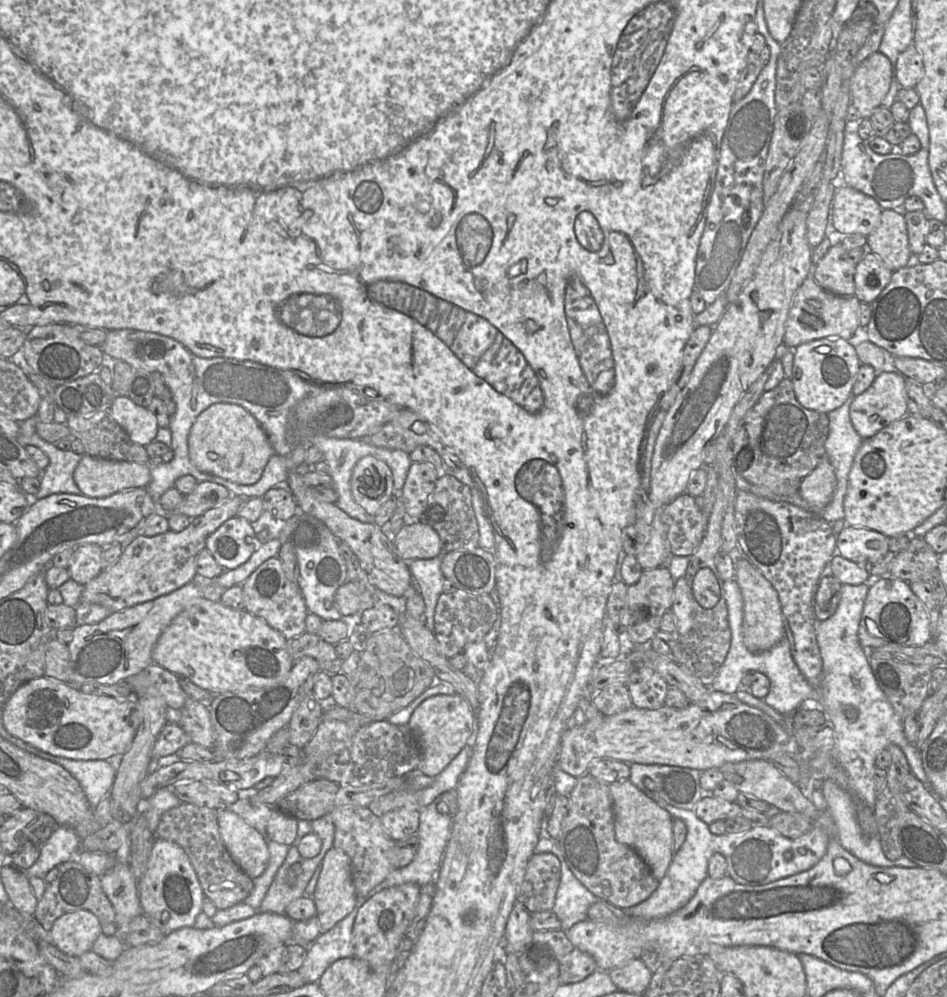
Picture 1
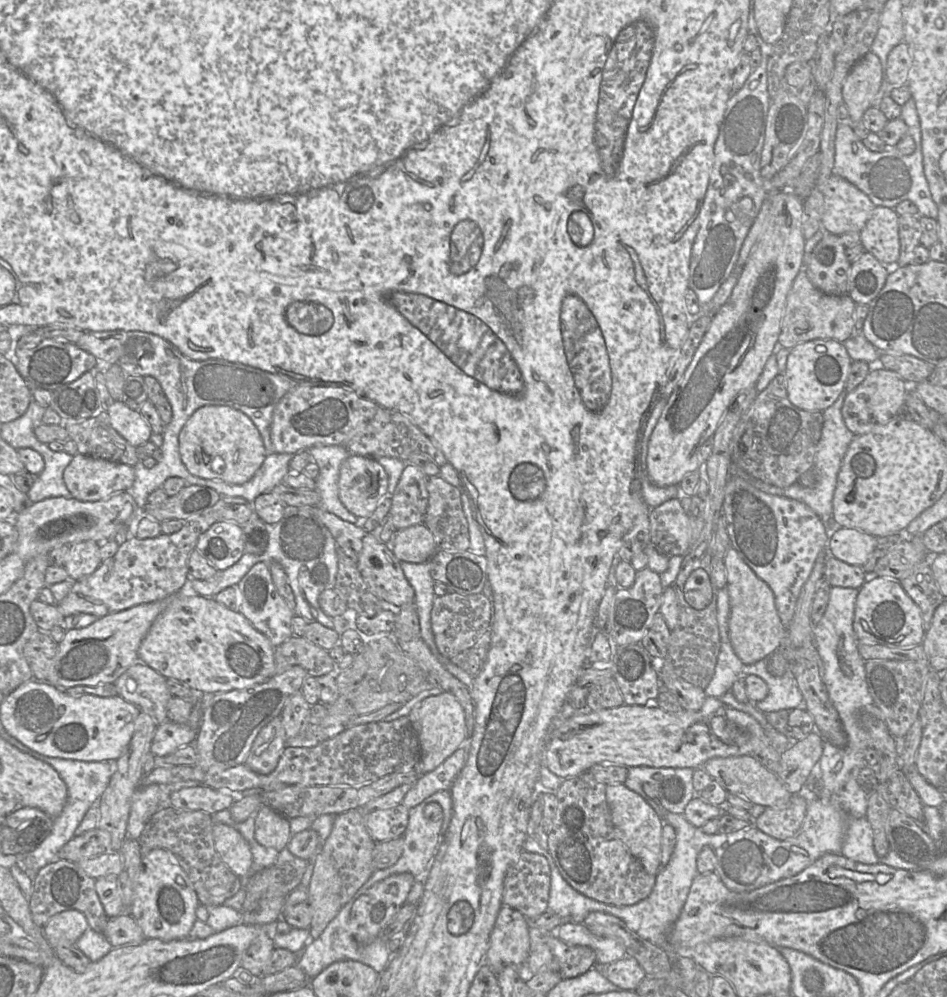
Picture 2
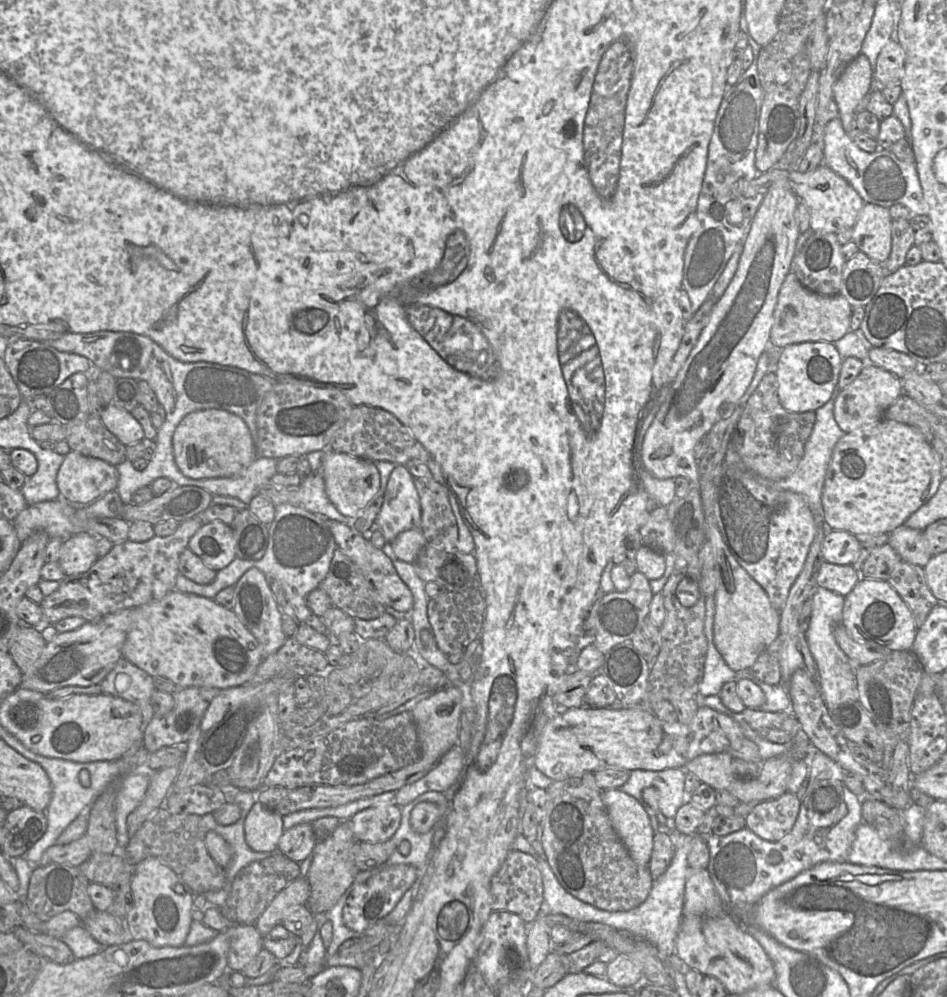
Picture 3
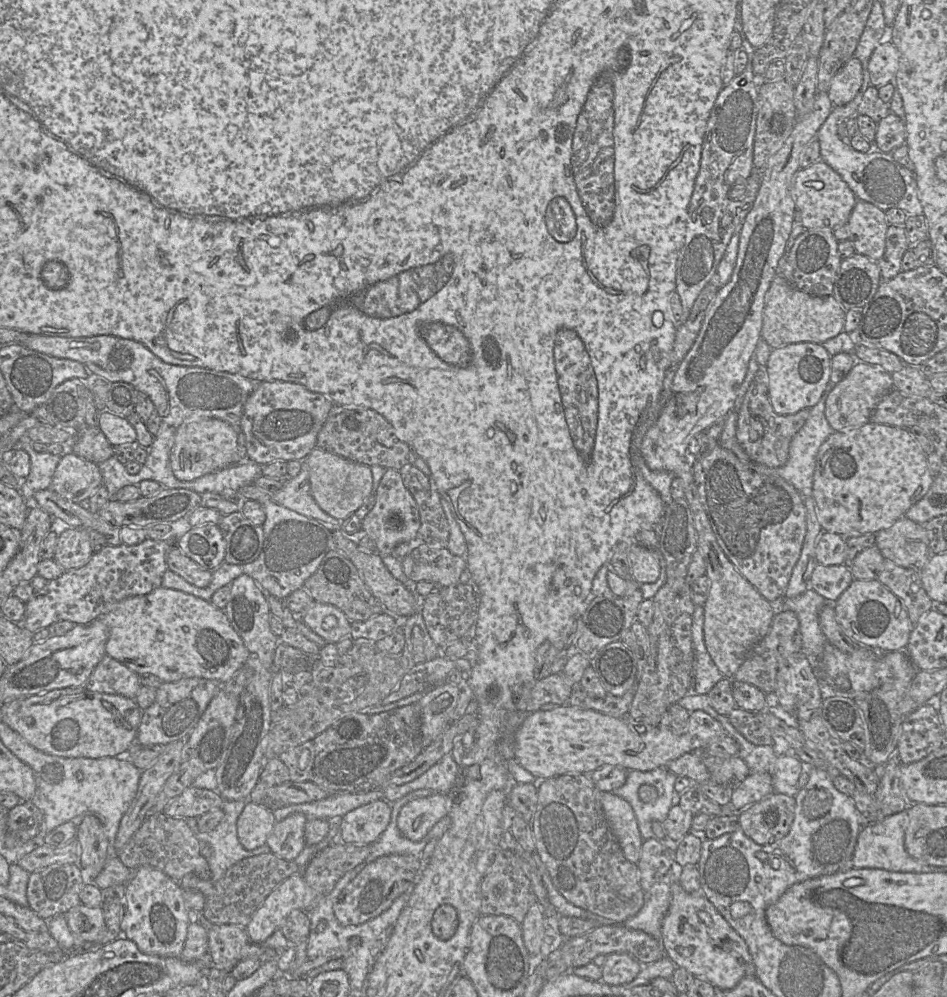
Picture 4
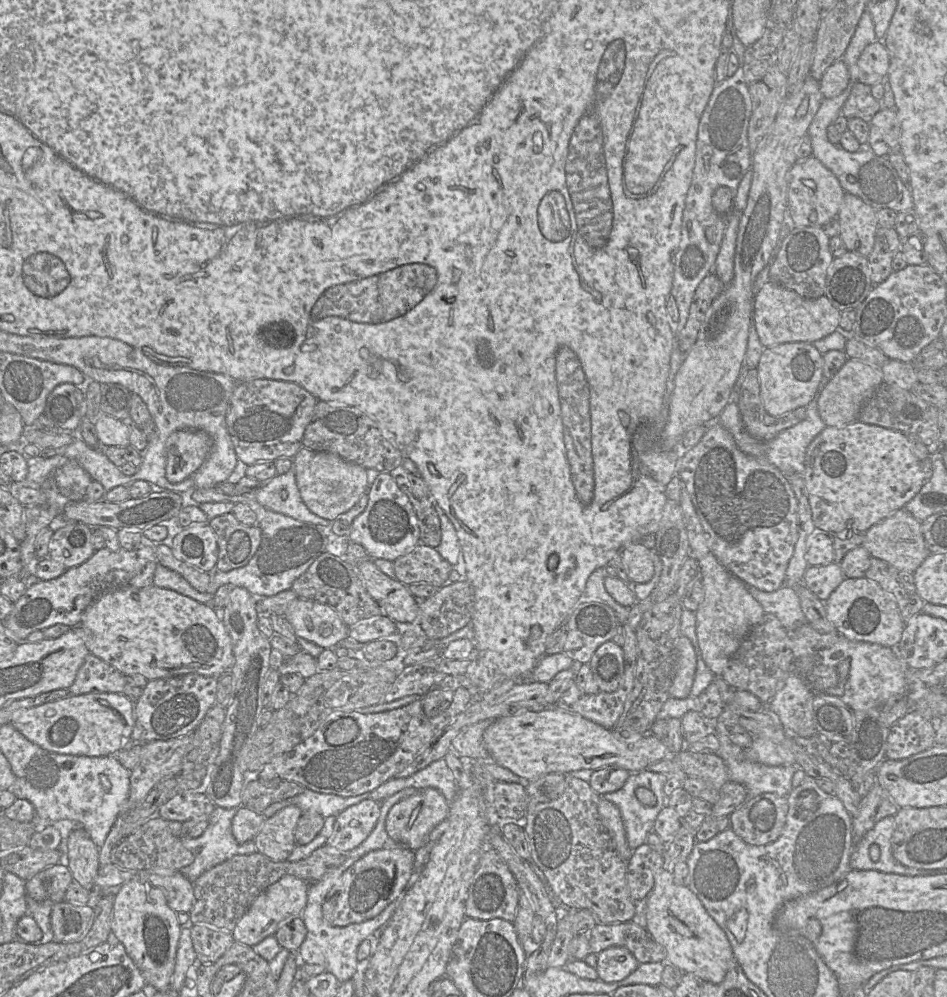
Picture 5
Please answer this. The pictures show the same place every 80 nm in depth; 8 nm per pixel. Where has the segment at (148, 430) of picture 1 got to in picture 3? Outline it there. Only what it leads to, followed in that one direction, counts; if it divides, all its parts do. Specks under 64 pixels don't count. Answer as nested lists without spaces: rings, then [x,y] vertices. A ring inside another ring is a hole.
[[[110,404],[102,409],[100,417],[106,428],[125,446],[133,445],[145,438],[141,424],[124,409]]]

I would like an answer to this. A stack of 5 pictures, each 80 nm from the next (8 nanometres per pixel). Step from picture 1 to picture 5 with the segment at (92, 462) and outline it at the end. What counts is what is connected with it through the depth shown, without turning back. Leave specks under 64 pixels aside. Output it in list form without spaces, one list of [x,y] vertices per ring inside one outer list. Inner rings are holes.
[[[66,459],[55,470],[55,480],[61,494],[75,502],[84,499],[93,479],[78,462]]]

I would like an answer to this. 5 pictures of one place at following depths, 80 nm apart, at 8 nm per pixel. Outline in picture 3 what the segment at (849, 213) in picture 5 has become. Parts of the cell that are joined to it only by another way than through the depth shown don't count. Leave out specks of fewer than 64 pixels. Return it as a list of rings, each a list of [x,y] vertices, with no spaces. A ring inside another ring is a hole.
[[[864,203],[852,227],[852,241],[861,252],[877,263],[884,263],[890,255],[892,220],[889,208]]]

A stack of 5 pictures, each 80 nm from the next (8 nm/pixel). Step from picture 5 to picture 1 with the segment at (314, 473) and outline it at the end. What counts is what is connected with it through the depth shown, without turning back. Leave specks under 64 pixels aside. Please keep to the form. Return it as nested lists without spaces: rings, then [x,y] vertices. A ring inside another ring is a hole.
[[[365,456],[353,468],[350,488],[354,501],[375,516],[393,493],[391,469],[384,461]]]

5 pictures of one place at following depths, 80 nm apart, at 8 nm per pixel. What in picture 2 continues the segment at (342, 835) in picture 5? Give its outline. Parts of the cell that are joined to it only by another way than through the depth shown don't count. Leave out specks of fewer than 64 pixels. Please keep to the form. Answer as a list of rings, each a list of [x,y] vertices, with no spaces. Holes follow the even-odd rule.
[[[398,804],[388,809],[375,809],[364,815],[366,827],[375,842],[400,838],[408,825],[409,808]]]

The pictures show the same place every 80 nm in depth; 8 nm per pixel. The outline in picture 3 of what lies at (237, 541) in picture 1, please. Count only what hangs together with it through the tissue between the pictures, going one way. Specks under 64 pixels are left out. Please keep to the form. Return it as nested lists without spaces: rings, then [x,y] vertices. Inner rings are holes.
[[[221,521],[204,524],[188,542],[188,549],[216,572],[236,558],[235,547],[236,538],[231,526]]]

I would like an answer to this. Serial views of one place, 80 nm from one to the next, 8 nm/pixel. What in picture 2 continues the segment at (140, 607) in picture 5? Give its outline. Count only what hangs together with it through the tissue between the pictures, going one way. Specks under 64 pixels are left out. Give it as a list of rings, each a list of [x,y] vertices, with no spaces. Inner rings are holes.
[[[177,595],[156,618],[142,640],[138,657],[167,679],[176,679],[194,691],[225,693],[260,684],[275,675],[275,647],[238,611],[232,611],[214,598],[200,595]]]

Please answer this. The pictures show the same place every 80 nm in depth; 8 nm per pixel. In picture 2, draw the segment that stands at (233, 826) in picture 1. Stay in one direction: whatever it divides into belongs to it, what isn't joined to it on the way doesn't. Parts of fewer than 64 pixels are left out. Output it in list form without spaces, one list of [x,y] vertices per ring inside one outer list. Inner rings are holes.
[[[214,823],[214,843],[217,852],[229,869],[242,879],[250,878],[252,853],[248,842],[234,828]]]

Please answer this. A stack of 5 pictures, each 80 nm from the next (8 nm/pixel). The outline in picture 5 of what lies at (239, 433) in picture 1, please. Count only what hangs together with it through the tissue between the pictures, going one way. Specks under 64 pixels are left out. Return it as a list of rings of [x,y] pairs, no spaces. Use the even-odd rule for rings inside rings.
[[[181,430],[169,440],[166,458],[166,479],[179,483],[194,474],[205,462],[213,441],[201,430]]]

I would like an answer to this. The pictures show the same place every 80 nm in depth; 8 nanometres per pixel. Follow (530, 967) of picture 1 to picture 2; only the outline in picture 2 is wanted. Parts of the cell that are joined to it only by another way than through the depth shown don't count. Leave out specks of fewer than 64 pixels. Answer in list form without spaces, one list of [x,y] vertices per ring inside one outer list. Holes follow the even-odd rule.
[[[546,933],[544,941],[559,965],[562,979],[581,975],[596,963],[595,952],[588,946],[567,944],[555,933]]]

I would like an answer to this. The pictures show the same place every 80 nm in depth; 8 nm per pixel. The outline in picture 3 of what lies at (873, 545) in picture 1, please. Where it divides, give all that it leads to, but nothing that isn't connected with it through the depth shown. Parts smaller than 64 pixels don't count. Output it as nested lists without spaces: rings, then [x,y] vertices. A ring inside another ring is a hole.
[[[831,531],[822,542],[823,559],[833,564],[853,565],[861,550],[862,546],[857,537],[847,531]]]

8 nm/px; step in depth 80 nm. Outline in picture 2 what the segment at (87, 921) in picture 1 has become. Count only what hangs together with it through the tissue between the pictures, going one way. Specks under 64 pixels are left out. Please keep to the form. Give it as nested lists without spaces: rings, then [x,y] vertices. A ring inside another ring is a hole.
[[[67,910],[54,915],[43,928],[43,933],[54,949],[75,945],[88,928],[88,922],[81,912]]]

